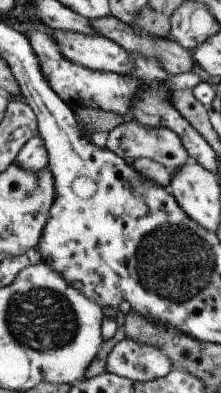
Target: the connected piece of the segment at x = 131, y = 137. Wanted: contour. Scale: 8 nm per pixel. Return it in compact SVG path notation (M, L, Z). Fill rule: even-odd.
M137 121L121 123L101 140L102 145L124 158L150 158L176 172L189 156L178 134L165 127L145 129Z

